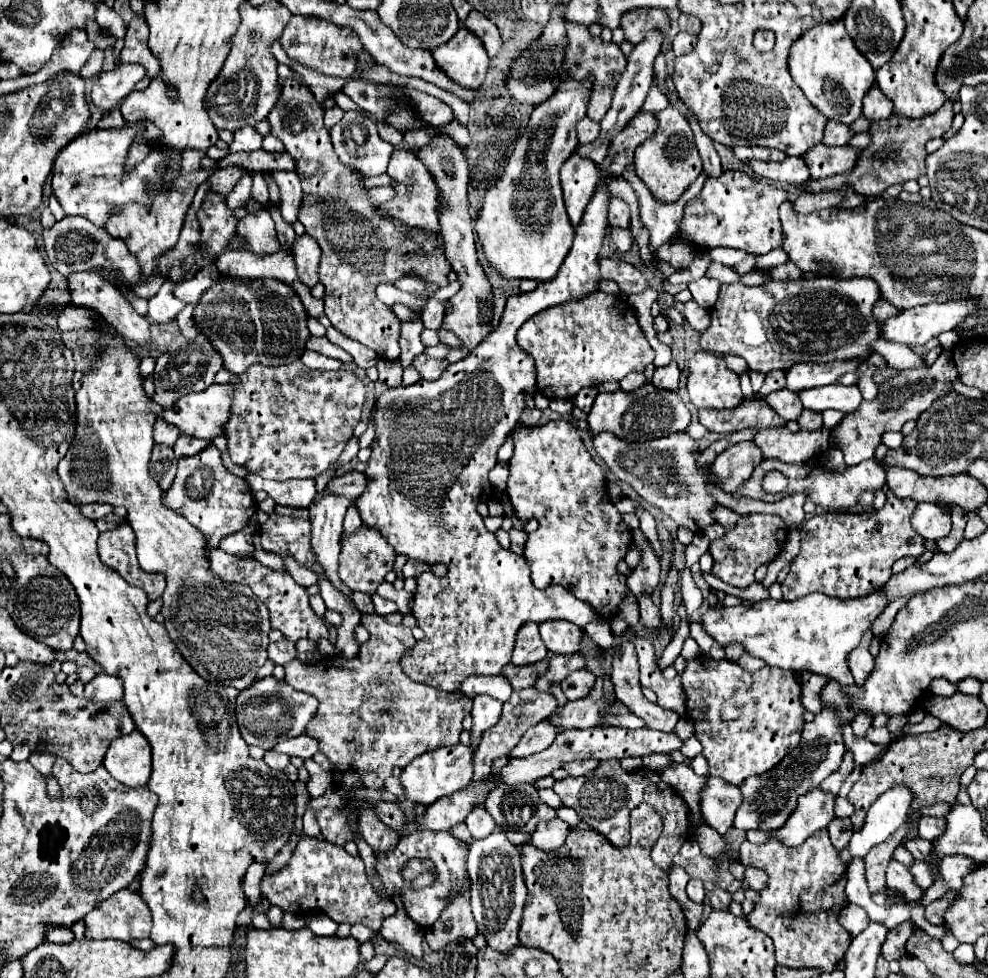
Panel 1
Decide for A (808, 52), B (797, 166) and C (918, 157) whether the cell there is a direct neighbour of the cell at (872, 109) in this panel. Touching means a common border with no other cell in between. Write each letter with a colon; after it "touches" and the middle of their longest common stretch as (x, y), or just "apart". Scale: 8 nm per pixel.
A: touches (863, 96)
B: apart
C: touches (882, 119)

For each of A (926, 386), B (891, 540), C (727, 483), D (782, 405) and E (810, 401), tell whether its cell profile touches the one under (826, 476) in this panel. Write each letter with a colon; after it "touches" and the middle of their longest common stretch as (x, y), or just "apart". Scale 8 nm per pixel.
A: touches (861, 461)
B: touches (836, 511)
C: touches (748, 477)
D: apart
E: apart

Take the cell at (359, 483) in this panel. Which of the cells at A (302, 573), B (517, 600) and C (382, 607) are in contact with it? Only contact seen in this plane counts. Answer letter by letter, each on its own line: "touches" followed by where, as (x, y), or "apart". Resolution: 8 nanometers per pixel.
A: apart
B: touches (366, 485)
C: apart

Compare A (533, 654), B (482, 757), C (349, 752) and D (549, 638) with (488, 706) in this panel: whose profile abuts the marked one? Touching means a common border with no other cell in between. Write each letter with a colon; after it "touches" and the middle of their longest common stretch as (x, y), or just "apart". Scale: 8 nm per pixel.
A: apart
B: touches (491, 726)
C: touches (471, 706)
D: apart

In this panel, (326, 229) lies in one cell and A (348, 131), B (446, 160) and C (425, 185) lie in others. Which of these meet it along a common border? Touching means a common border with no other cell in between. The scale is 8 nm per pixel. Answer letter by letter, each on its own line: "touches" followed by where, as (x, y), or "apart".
A: touches (340, 159)
B: touches (444, 250)
C: touches (406, 222)

